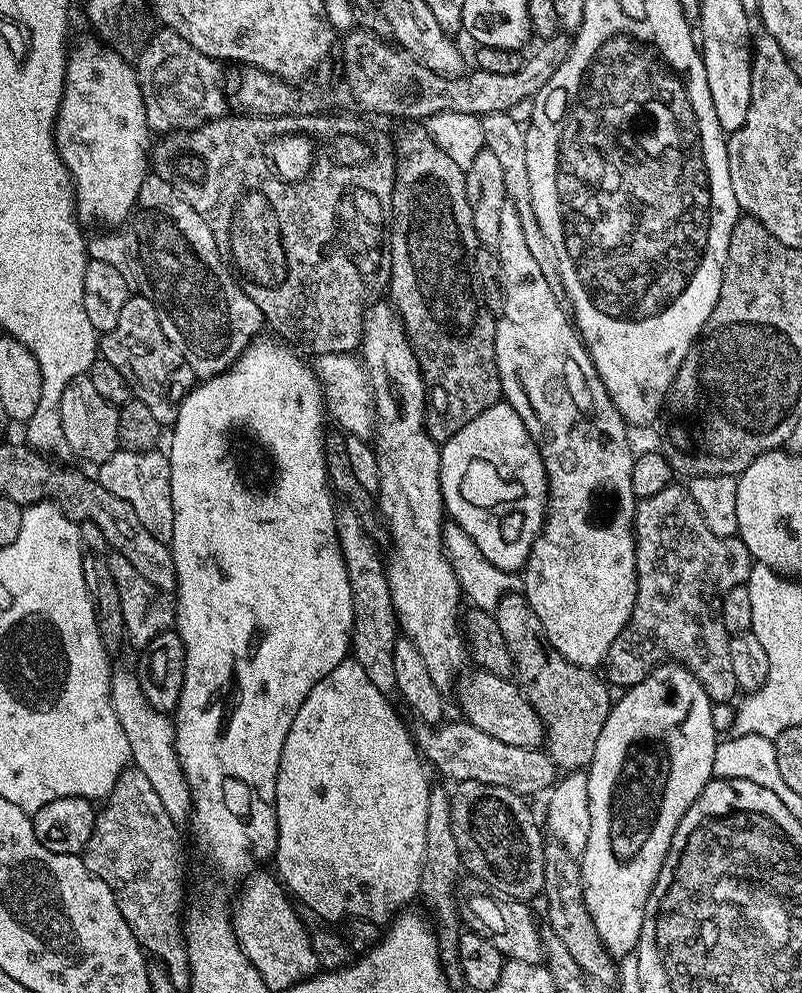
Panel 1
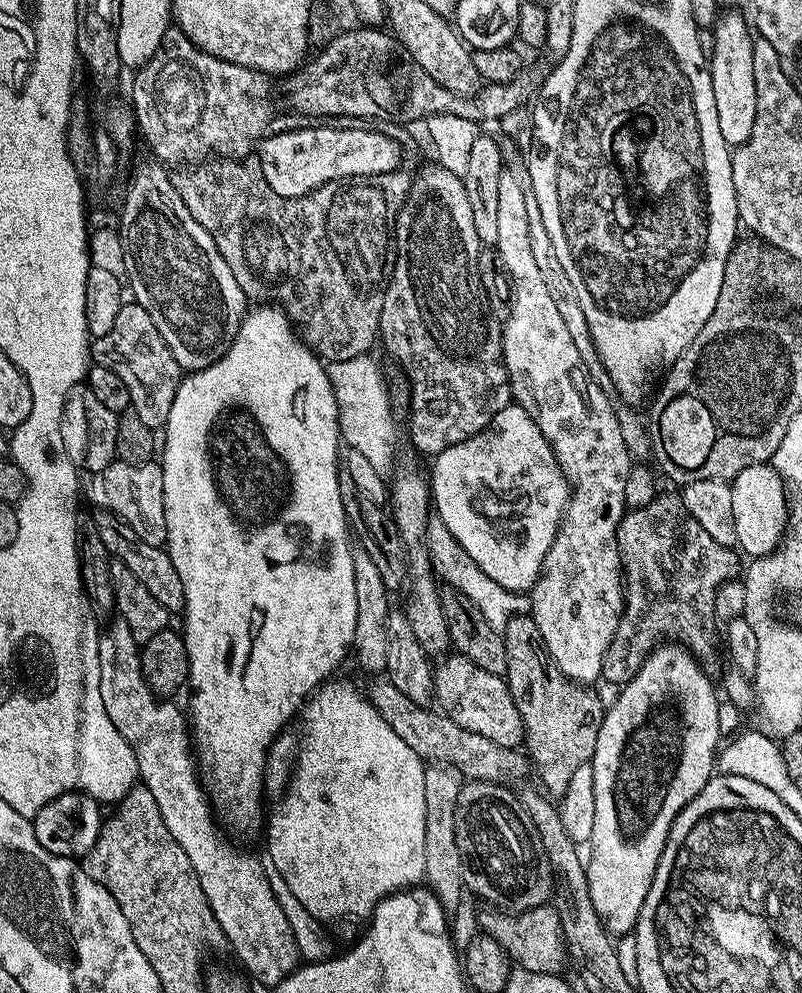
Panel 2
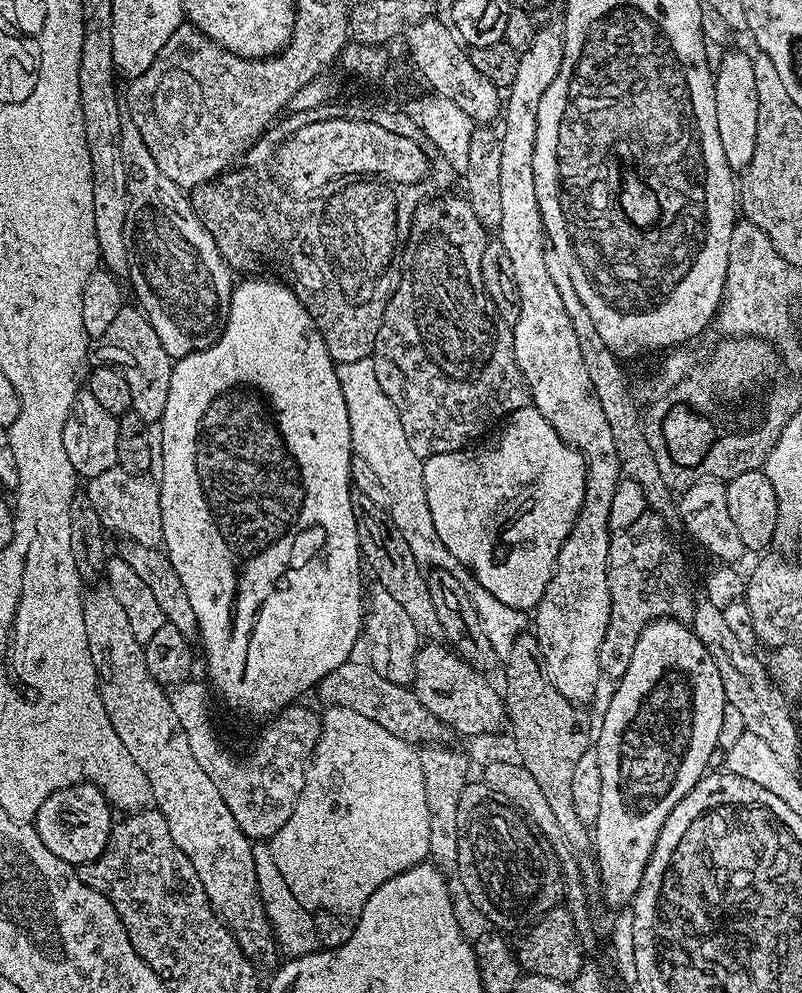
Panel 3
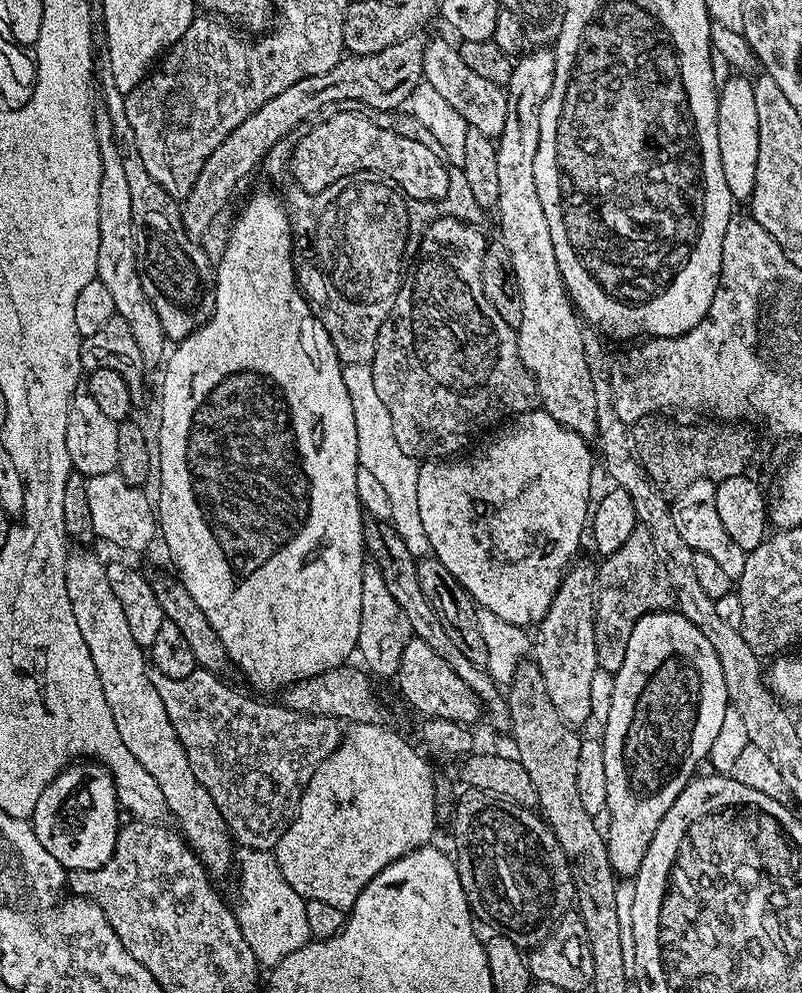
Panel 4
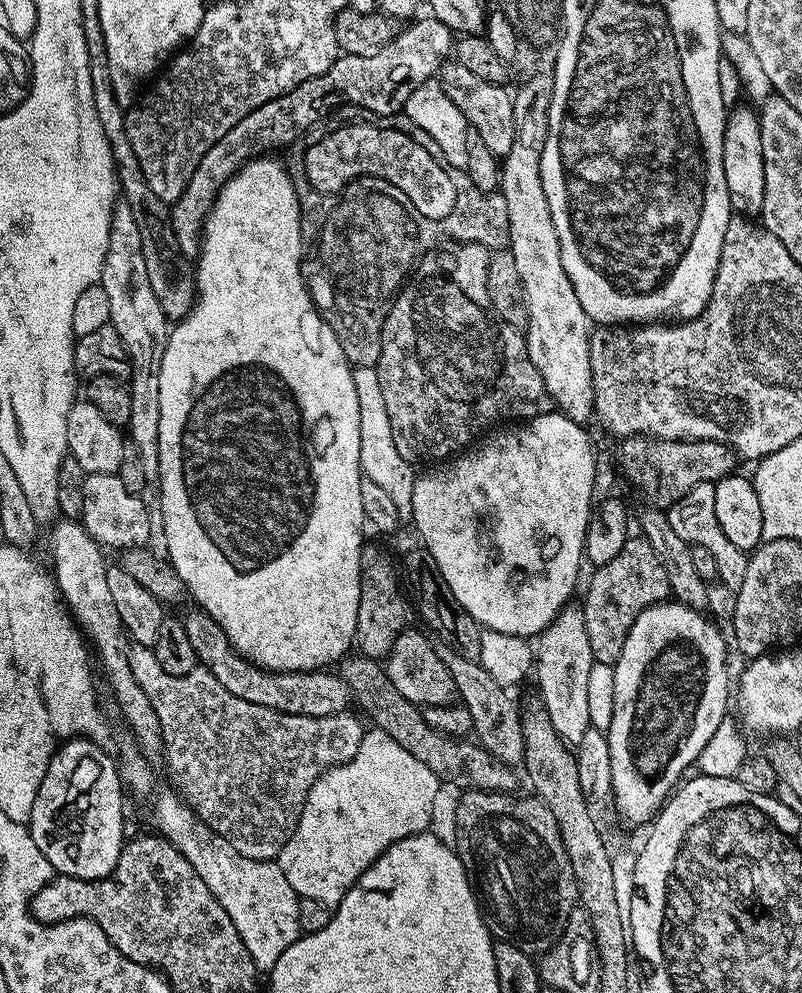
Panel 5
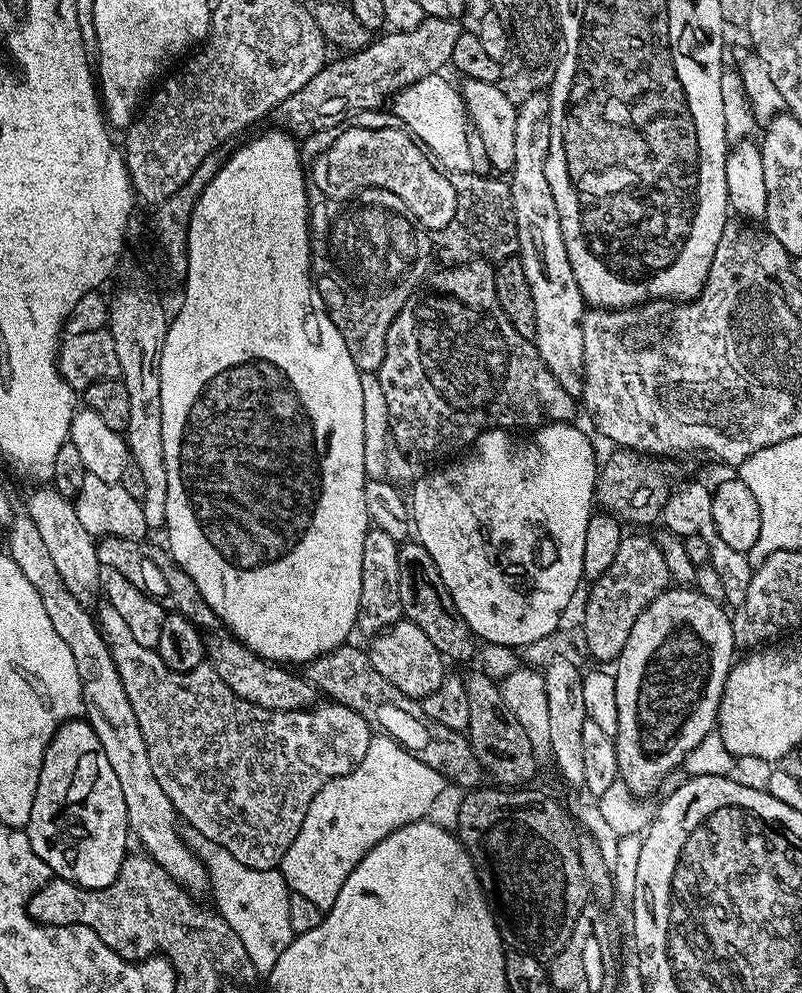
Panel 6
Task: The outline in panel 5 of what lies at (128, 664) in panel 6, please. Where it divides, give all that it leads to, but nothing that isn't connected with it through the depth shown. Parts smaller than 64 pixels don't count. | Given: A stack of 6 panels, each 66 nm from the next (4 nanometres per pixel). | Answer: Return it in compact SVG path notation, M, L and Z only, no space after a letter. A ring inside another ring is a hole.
M148 646L129 647L128 661L138 686L142 686L146 698L150 698L150 706L154 706L160 727L162 756L168 759L169 766L176 771L177 778L184 783L184 788L188 791L186 794L187 802L196 809L197 816L211 826L213 832L226 838L226 842L230 842L230 846L234 846L234 850L238 850L238 854L246 854L246 858L276 860L280 855L282 846L286 846L290 834L296 828L298 818L302 814L302 806L306 802L316 779L328 769L333 768L335 764L345 764L348 760L353 760L358 754L358 746L362 742L366 728L365 725L360 725L354 717L348 716L349 714L291 716L288 712L270 710L266 706L254 706L254 702L246 702L246 698L234 698L234 694L230 694L230 690L226 690L226 686L222 686L222 682L218 682L218 678L214 678L214 674L210 674L205 668L197 666L194 670L190 670L190 674L182 674L181 676L166 674L166 670L162 670L162 666L158 666L158 658Z

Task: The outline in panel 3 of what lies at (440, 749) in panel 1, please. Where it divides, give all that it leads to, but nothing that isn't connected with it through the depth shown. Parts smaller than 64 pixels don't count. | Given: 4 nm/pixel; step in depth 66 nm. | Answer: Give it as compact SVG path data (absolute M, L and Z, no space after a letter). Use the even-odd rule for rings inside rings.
M347 660L345 664L338 666L338 670L330 670L330 674L320 680L318 693L320 692L321 698L325 700L325 705L358 710L358 714L370 718L370 722L378 722L382 730L390 730L394 738L402 738L402 742L413 746L447 741L450 730L441 720L434 718L434 714L430 714L430 710L426 710L422 702L418 702L411 687L382 678L382 674L378 674L378 670L374 670L371 664L359 664L358 660Z

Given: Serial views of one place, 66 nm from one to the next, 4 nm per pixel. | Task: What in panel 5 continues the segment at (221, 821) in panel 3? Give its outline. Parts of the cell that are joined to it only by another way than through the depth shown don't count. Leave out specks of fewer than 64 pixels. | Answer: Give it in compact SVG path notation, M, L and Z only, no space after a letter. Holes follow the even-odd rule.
M60 518L57 519L57 524L52 528L52 568L51 571L54 573L54 579L56 581L57 589L62 597L63 603L67 605L70 609L71 615L74 617L75 623L79 625L82 629L83 635L87 637L90 641L91 647L94 649L96 647L96 652L100 655L100 664L104 667L104 672L108 675L108 684L112 687L112 692L116 695L116 700L120 703L120 708L124 711L124 720L128 723L128 728L130 731L136 735L135 743L138 745L141 752L145 754L153 754L152 752L159 753L162 748L162 741L160 738L160 727L158 726L158 718L156 717L156 711L154 710L154 706L150 706L150 698L146 698L146 694L142 690L142 686L138 686L138 682L134 678L134 674L132 673L132 667L130 666L130 662L128 661L128 649L130 647L130 640L129 637L126 635L124 630L124 623L120 621L118 618L118 609L114 607L114 598L110 594L110 585L106 582L106 574L109 570L109 565L107 563L104 564L104 556L102 553L102 548L99 544L96 543L95 538L91 536L84 528L83 523L80 520L69 520L67 518Z

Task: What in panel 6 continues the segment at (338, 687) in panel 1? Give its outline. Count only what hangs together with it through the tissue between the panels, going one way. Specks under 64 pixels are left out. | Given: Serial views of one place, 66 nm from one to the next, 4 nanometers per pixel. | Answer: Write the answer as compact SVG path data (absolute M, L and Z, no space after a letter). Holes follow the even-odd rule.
M373 735L366 758L352 772L331 780L312 799L306 818L278 870L291 891L310 898L321 910L331 908L342 882L356 869L357 862L395 828L429 815L428 811L444 790L446 778L406 751L397 740Z

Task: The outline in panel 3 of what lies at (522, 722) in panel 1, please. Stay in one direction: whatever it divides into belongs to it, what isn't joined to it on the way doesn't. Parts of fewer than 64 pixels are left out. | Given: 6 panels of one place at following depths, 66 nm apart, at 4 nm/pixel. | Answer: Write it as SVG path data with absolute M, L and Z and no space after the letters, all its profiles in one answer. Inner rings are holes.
M424 642L416 651L414 678L410 687L415 692L418 702L422 702L422 706L426 706L426 710L430 710L430 714L434 714L434 718L441 720L453 733L461 732L464 736L480 736L483 732L498 731L500 723L503 725L506 720L501 689L495 688L488 679L485 673L476 671L462 657L457 656L451 647L440 642Z

